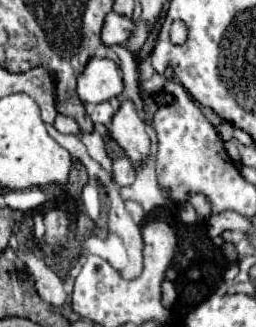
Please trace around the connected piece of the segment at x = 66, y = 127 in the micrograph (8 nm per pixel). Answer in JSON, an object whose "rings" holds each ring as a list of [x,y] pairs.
{"rings":[[[57,115],[55,117],[55,129],[59,133],[73,133],[73,135],[79,135],[79,125],[75,123],[75,119],[67,117],[67,115]]]}

